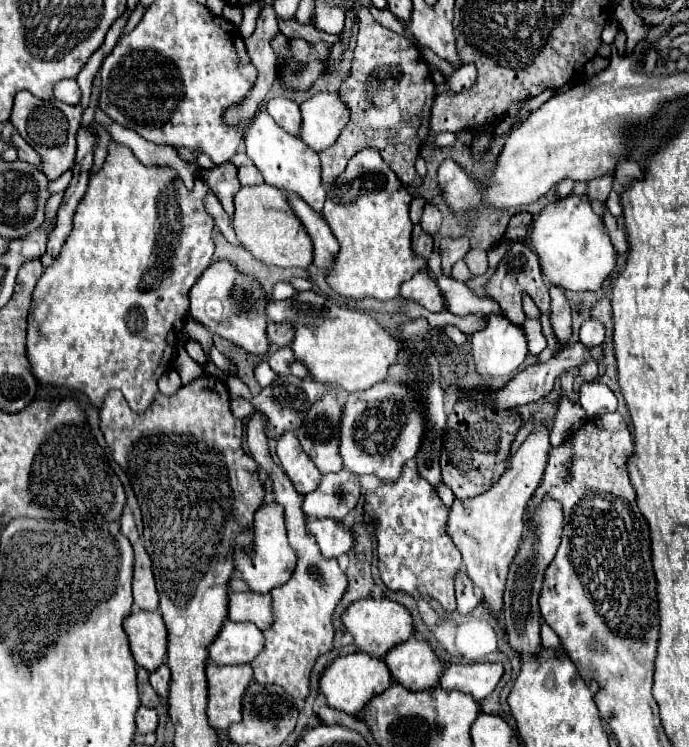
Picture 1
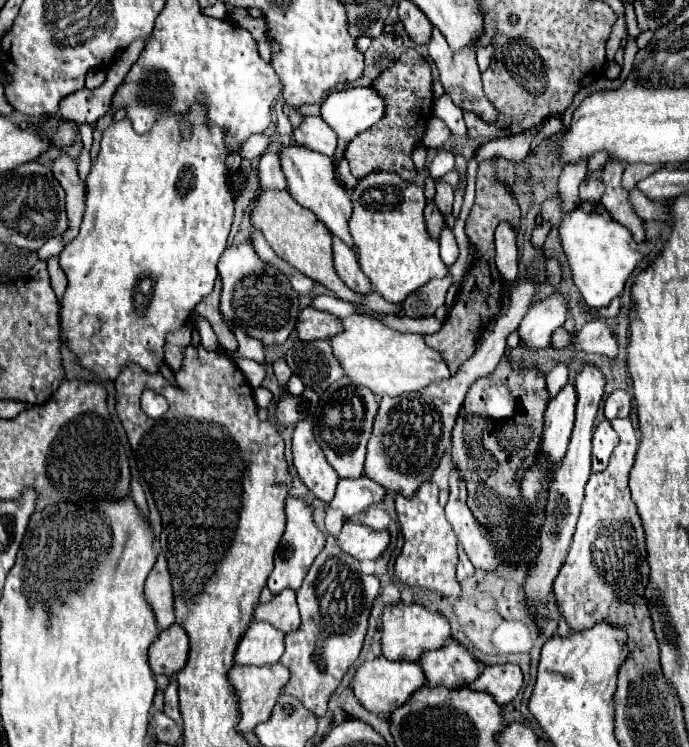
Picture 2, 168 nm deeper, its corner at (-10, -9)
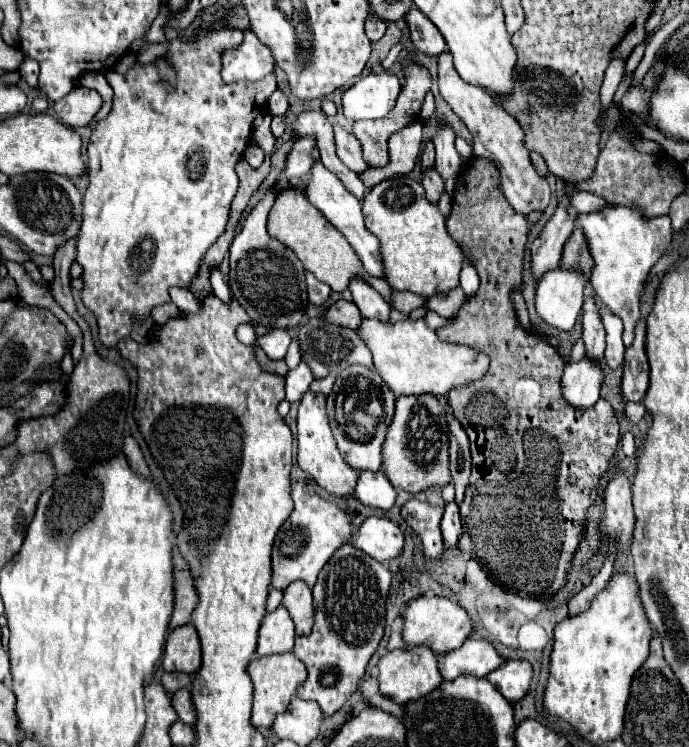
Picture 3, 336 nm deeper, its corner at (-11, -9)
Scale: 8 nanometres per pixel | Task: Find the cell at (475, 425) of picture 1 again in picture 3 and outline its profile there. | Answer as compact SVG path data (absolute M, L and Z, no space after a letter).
M473 156L463 166L457 174L451 206L447 230L463 244L463 250L469 252L471 258L475 256L473 260L481 286L479 292L465 302L459 314L451 318L447 326L437 330L437 334L449 342L487 352L491 358L491 368L481 380L455 388L449 394L453 414L469 434L473 456L471 480L459 506L463 538L459 538L457 548L467 556L473 556L499 588L521 598L551 596L567 582L587 510L599 498L601 478L617 462L615 452L621 440L619 422L605 398L599 398L595 406L585 410L567 404L561 394L565 360L547 342L547 336L537 332L529 334L517 320L511 294L523 284L523 256L529 228L527 218L517 214L505 200L499 188L499 170L491 160Z

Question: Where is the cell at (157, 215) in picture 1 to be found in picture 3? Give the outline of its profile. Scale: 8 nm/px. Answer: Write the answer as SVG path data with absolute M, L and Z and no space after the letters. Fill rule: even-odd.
M199 28L197 42L193 42L193 44L181 42L179 38L173 38L171 44L169 44L167 54L163 58L175 70L177 86L173 86L165 76L159 74L159 70L155 68L155 62L143 66L137 60L125 74L109 72L105 76L115 94L113 94L113 106L111 106L109 116L103 118L101 122L97 122L93 126L91 140L89 140L89 146L87 146L87 158L89 158L87 178L89 178L89 186L87 186L85 196L83 196L85 224L81 224L81 232L79 232L79 238L77 238L77 262L85 270L83 272L85 288L81 290L81 298L83 298L85 306L97 316L97 322L99 322L99 338L107 346L117 344L121 338L129 336L131 330L137 330L141 336L147 336L149 330L151 330L151 324L153 324L151 308L155 308L155 306L165 304L165 302L171 300L169 298L169 292L167 292L171 286L181 286L181 288L187 288L189 286L191 278L199 270L199 264L201 264L203 254L225 232L227 218L229 218L229 206L231 206L231 200L233 200L233 196L237 192L237 186L239 186L239 180L237 180L237 174L235 174L235 166L243 158L243 152L247 148L247 142L251 138L251 124L253 124L253 120L261 112L267 112L267 100L277 90L277 76L275 74L271 74L271 76L267 76L263 80L257 80L257 82L247 82L247 80L239 80L235 84L225 84L223 82L223 78L221 78L221 56L229 48L239 48L241 42L243 42L243 32L237 30L237 28ZM135 314L139 314L139 316L145 318L141 326L133 322L133 316Z

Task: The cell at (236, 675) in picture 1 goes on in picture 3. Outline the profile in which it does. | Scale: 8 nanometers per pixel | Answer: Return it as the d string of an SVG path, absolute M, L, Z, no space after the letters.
M291 652L285 654L275 654L275 656L263 656L257 660L251 660L247 668L253 684L255 684L255 696L253 696L253 714L251 714L251 724L253 726L267 726L271 728L275 722L275 716L279 712L287 710L287 704L291 698L297 694L299 684L307 680L307 668L305 664Z

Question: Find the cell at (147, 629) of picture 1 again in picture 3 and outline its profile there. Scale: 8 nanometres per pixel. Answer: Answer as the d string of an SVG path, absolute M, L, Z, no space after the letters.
M193 624L179 626L169 634L161 666L165 672L195 674L199 670L201 644L199 644L199 636Z

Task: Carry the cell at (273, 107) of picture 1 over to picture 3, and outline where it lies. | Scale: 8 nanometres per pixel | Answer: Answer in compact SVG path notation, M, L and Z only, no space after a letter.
M335 126L335 144L337 144L337 156L347 164L347 168L351 168L357 174L369 168L361 150L361 144L351 132L347 132L341 126Z

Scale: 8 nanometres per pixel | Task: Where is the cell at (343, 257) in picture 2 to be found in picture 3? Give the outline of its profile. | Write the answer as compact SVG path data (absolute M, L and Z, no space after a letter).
M353 278L349 284L349 290L353 294L353 302L359 306L365 318L377 318L377 320L389 322L391 306L383 300L383 296L377 290L373 290L361 278Z

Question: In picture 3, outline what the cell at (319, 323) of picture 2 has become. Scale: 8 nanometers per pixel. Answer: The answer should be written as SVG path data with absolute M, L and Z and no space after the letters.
M339 300L335 302L327 314L323 316L327 322L331 324L339 324L339 326L345 326L345 328L359 328L359 320L363 320L363 314L359 312L357 304L355 302L347 302L347 300Z

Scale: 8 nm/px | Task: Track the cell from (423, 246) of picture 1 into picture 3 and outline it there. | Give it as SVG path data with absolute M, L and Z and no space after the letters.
M429 168L423 172L423 188L427 192L429 202L437 202L441 192L443 192L443 178L435 168Z

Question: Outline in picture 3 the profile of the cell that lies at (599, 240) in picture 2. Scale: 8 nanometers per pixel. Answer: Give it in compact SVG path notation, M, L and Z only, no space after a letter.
M605 206L593 214L581 214L577 224L583 228L591 254L595 258L595 268L591 272L591 286L597 298L621 318L623 323L623 343L629 346L633 342L633 328L639 314L641 294L647 286L649 272L653 264L663 256L671 244L671 220L669 216L645 218L639 206Z

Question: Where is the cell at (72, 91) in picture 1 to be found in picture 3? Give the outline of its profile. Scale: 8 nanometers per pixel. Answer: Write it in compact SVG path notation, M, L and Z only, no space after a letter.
M83 86L75 88L75 92L69 92L63 100L55 102L53 106L57 118L71 128L89 126L99 108L101 108L101 96L95 90Z

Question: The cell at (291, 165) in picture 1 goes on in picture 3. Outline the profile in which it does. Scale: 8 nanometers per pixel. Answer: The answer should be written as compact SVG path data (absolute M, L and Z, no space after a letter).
M315 162L315 166L311 168L311 180L307 182L305 186L305 196L307 200L319 208L319 212L347 238L347 242L355 248L359 260L363 262L365 270L371 274L371 276L377 276L377 278L385 278L385 272L383 272L383 262L379 258L379 240L375 234L371 234L367 228L365 228L365 222L363 222L363 212L361 212L361 200L357 200L355 196L351 196L351 192L347 192L347 188L341 184L341 180L329 172L321 162Z

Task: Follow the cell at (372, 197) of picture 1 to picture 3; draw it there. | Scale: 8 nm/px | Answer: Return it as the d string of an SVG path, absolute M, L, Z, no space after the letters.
M395 176L379 182L371 188L371 192L363 198L363 216L369 232L379 236L381 256L385 264L385 280L393 290L409 290L423 298L431 298L435 294L449 294L459 286L459 272L465 262L473 264L473 260L463 254L463 248L449 236L445 228L445 218L439 212L437 204L425 198L423 186L409 176Z

